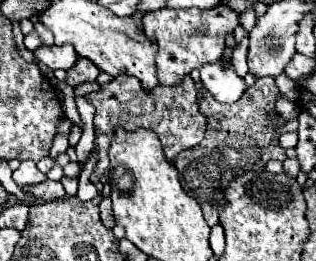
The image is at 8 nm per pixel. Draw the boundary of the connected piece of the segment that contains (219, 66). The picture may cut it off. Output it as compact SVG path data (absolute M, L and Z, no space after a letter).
M237 42L233 46L225 46L225 52L221 60L217 60L217 64L205 64L205 68L201 68L201 82L215 100L225 104L237 102L239 96L243 96L243 92L247 90L245 80L235 72L231 64L231 54L235 48Z

